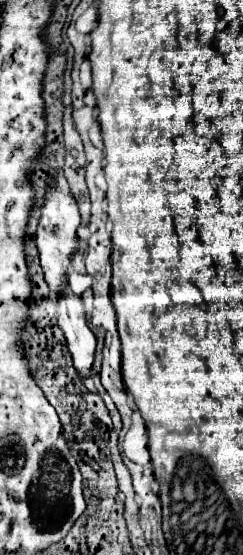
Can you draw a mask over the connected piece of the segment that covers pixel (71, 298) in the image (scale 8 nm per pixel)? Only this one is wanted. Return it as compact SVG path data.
M68 287L68 293L58 301L58 325L66 335L68 351L74 359L74 367L82 379L90 379L92 363L96 353L96 337L88 327L84 315L82 297L74 295Z

